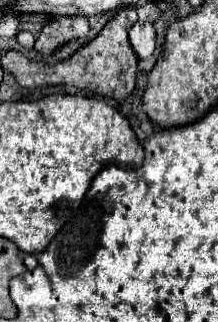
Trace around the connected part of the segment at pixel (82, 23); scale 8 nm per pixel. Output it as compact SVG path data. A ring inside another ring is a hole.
M57 17L49 25L43 27L35 41L35 49L43 55L49 55L59 45L67 43L69 39L83 37L89 31L89 21L85 17Z

